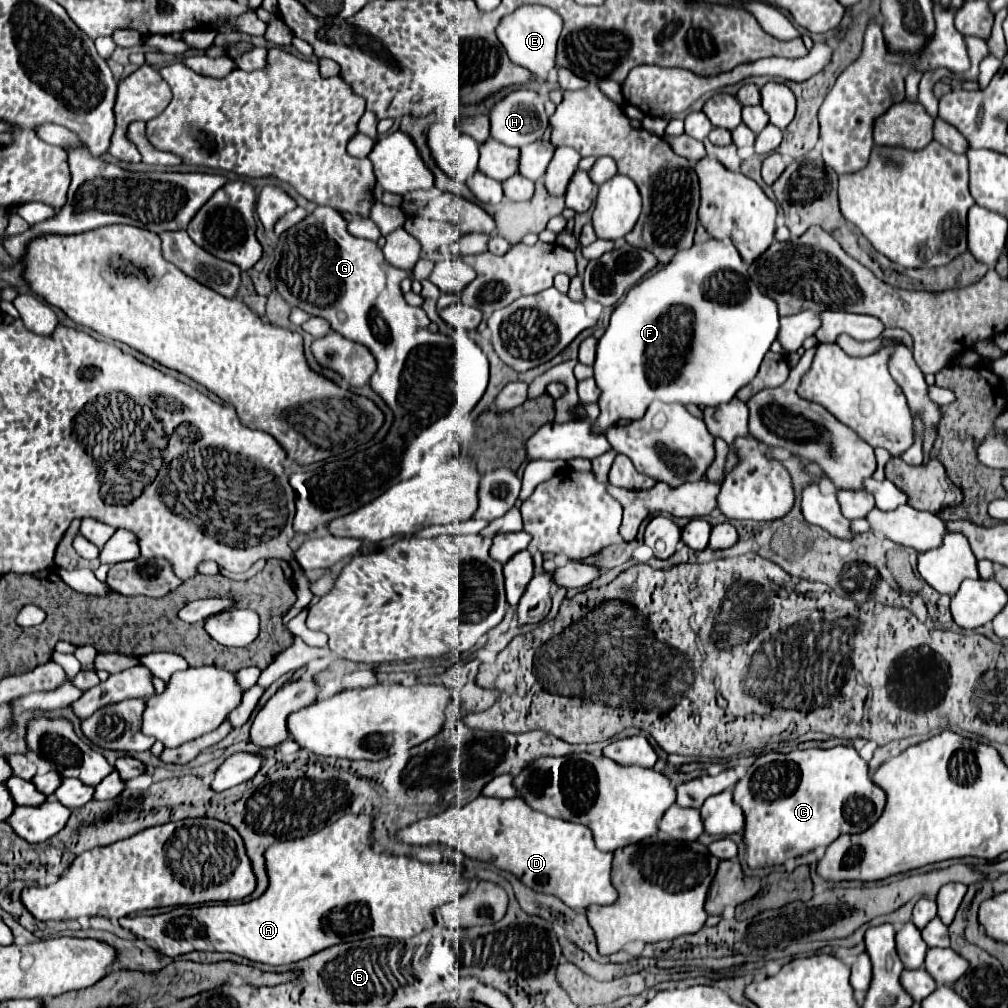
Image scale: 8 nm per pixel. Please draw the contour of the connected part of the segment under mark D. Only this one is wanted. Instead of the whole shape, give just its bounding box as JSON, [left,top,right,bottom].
[397,795,617,909]

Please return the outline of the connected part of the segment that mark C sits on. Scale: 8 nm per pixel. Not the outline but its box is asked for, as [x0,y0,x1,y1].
[733,745,885,869]

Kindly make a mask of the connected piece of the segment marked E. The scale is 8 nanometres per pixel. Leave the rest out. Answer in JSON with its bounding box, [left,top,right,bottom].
[497,5,563,81]

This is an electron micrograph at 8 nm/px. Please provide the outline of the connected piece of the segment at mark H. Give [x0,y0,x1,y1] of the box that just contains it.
[489,89,549,149]

